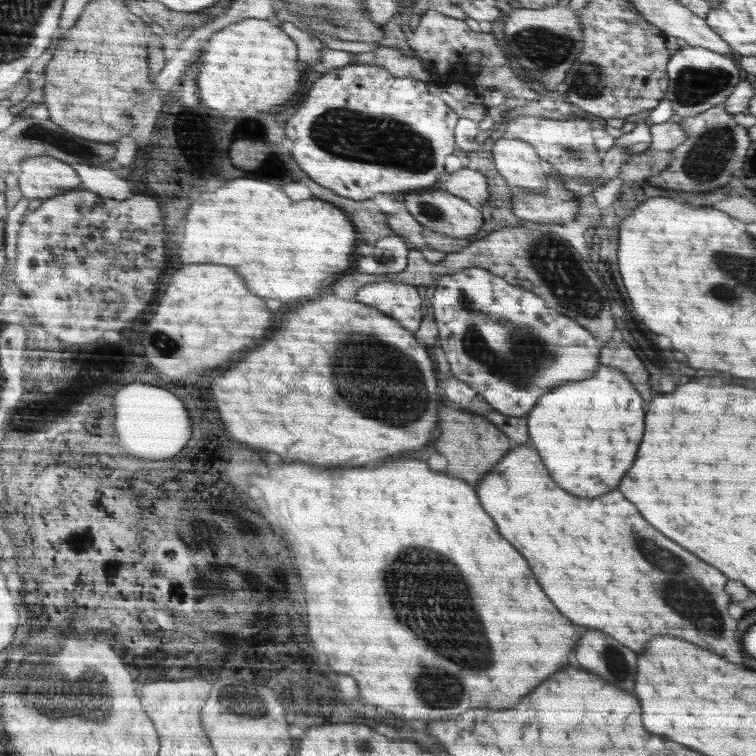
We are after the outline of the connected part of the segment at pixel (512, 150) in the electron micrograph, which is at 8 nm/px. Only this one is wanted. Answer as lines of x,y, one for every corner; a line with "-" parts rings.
506,133
496,141
492,152
497,172
510,187
547,192
545,164
529,142

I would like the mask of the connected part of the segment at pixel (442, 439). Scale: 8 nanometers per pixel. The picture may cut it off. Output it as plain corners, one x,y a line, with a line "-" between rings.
444,406
444,412
440,414
439,432
436,439
436,450
448,461
447,474
467,480
468,484
479,484
491,468
495,468
500,460
510,452
510,438
502,429
486,420
483,416
470,414
465,410
459,410
454,406

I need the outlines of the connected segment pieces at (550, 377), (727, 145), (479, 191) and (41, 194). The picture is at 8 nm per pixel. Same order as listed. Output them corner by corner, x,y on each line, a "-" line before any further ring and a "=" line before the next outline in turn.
473,266
442,276
432,300
439,330
438,348
446,352
452,366
450,374
469,384
490,406
506,416
526,417
540,396
552,388
566,382
588,380
597,372
600,350
586,328
548,308
539,294
508,284
507,280
488,272
488,269
=
723,106
712,108
706,114
700,113
693,117
683,117
680,128
687,134
687,139
673,150
674,160
656,180
658,188
702,194
722,188
728,178
732,178
734,170
738,170
744,162
744,156
750,148
748,129
738,126
731,112
=
468,165
460,170
445,176
445,180
440,180
441,188
463,197
463,200
475,205
477,209
488,203
490,193
488,183
484,173
=
35,156
20,164
21,187
26,198
42,200
74,191
84,184
75,165
53,156

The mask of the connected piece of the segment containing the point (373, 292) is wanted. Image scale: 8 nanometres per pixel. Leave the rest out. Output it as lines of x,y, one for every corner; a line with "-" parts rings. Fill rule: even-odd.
379,280
363,286
356,293
354,300
379,309
413,333
418,330
421,299
416,287
410,284
394,280

